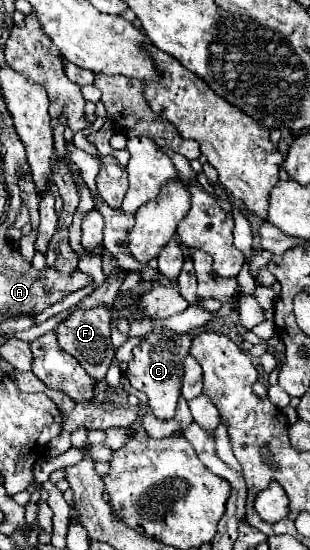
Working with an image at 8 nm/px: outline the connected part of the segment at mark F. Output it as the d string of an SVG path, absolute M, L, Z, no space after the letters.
M98 305L98 307L92 307L92 309L76 307L68 315L68 319L64 319L62 323L58 323L54 327L54 333L58 337L60 347L66 353L70 353L72 357L76 357L78 363L96 381L100 381L100 379L106 377L106 371L112 365L112 361L114 361L114 347L112 347L112 341L110 341L110 311L112 309L106 307L106 305Z

